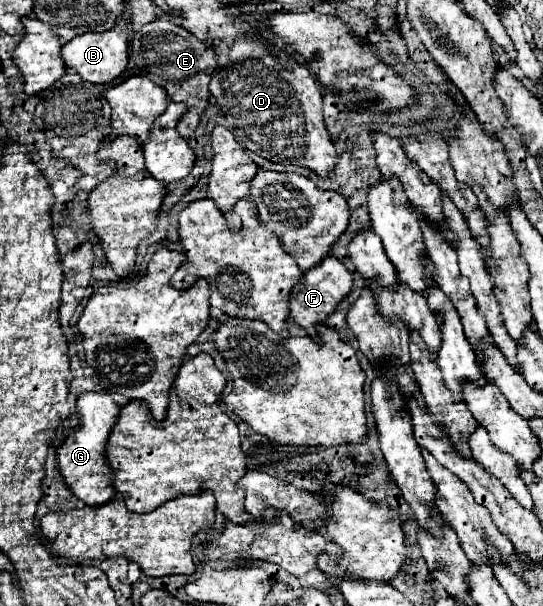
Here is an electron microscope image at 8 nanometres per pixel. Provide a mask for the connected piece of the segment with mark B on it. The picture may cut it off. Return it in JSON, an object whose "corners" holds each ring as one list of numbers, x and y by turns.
{"corners":[[117,21,115,27,109,31,77,35,75,39,67,41,61,47,61,59,67,69,79,73,89,83,99,83,99,85,109,83,127,69,127,55,129,55,129,35,127,33,129,33,129,27]]}

